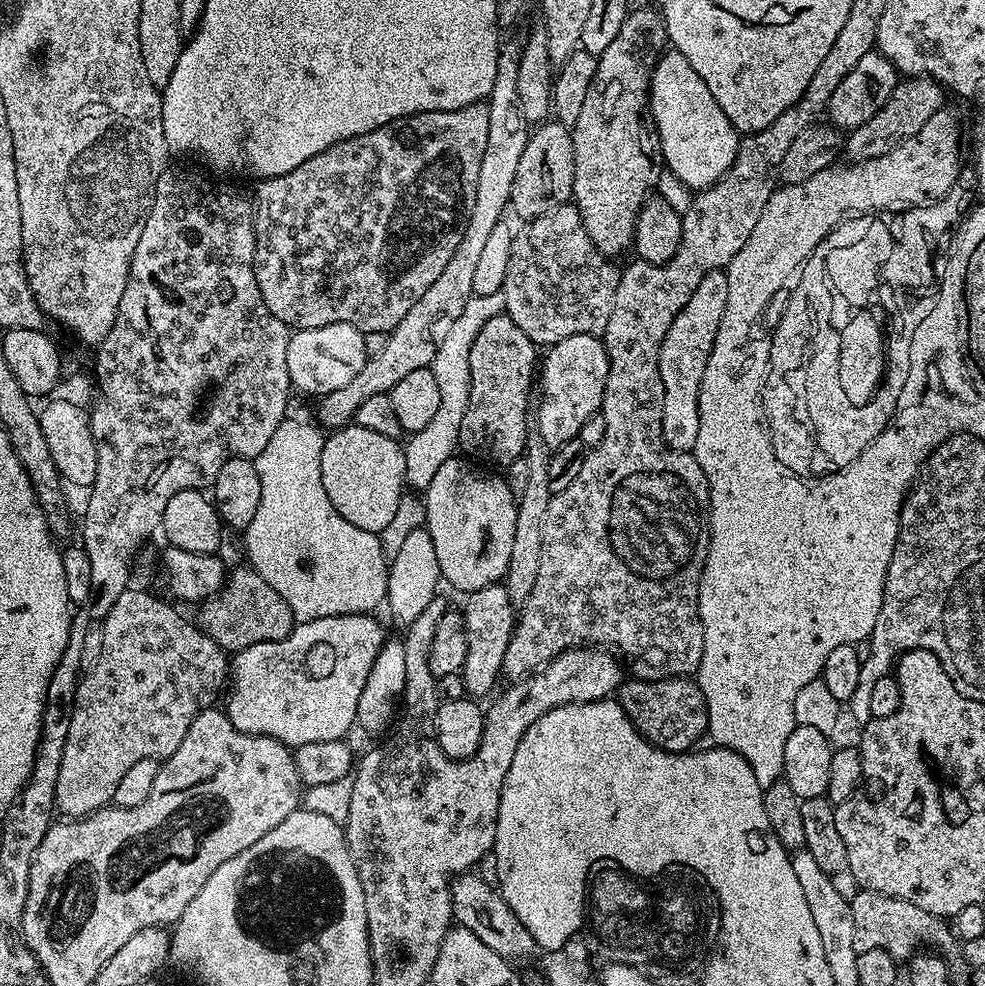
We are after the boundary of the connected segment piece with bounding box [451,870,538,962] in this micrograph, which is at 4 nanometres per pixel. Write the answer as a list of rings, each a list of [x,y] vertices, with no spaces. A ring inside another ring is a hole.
[[[476,870],[461,872],[451,883],[455,923],[470,930],[470,934],[482,938],[482,942],[486,942],[486,946],[490,946],[490,950],[494,950],[494,954],[498,954],[503,960],[517,962],[516,960],[528,960],[532,955],[537,955],[538,949],[530,930],[526,930],[526,926],[518,922],[518,914],[514,914],[510,906],[506,906],[499,891],[491,883],[488,885],[478,873]]]

